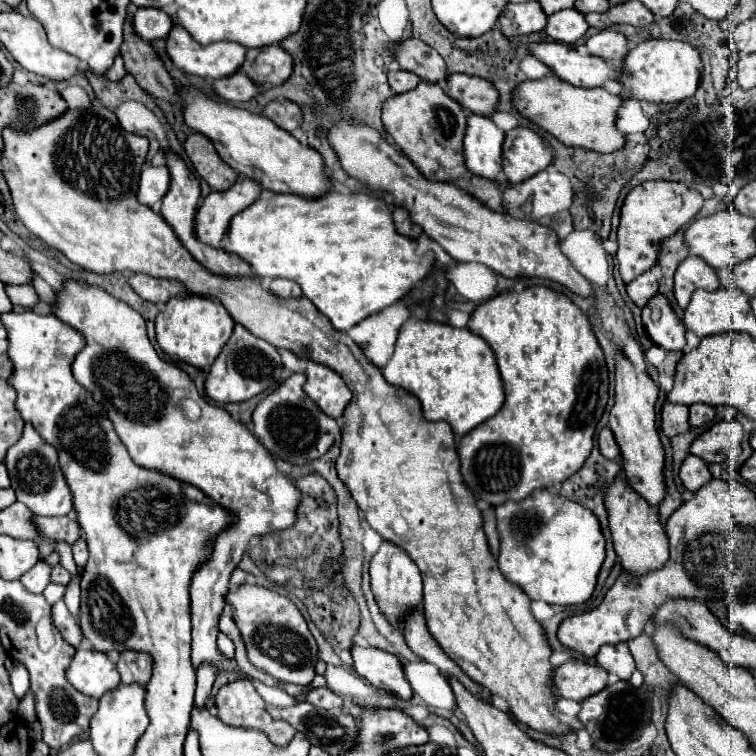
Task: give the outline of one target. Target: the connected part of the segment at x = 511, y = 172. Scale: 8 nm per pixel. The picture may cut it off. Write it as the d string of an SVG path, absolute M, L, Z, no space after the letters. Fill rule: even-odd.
M514 128L502 146L502 166L510 184L520 184L552 164L552 154L544 148L542 136L528 128Z

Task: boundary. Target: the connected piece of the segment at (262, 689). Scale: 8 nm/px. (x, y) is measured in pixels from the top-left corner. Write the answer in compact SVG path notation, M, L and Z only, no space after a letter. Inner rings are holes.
M252 680L252 684L254 684L256 692L266 700L266 704L272 704L272 706L278 706L278 708L288 708L288 706L296 704L296 700L280 688L270 688L270 686L262 684L260 680Z

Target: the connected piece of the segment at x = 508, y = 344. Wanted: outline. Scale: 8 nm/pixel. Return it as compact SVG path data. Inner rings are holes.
M530 286L526 288L522 294L514 294L514 292L502 292L486 302L482 302L480 306L474 308L474 312L470 314L470 320L468 320L468 330L482 336L488 346L492 348L494 356L496 356L496 364L498 364L498 370L500 370L500 376L502 376L502 382L504 382L504 390L506 390L506 402L502 406L502 410L492 416L490 420L482 422L476 430L472 430L472 436L470 432L460 440L460 446L458 446L458 456L460 456L460 462L462 462L462 476L468 484L468 488L476 494L476 498L482 498L482 500L488 500L492 506L496 504L502 504L506 500L524 500L532 490L536 488L548 488L552 486L554 482L562 482L564 478L572 476L582 464L584 460L588 458L590 450L592 450L592 436L594 436L594 430L596 430L596 424L604 412L604 406L608 402L608 368L606 368L606 360L604 360L604 352L600 350L600 344L592 332L592 326L586 318L586 314L562 292L556 292L548 286Z

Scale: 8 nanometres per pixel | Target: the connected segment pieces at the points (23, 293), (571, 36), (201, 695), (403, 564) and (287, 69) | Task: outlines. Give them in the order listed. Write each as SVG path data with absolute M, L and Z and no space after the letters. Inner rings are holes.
M6 284L6 294L10 296L10 300L14 304L20 304L20 306L26 306L26 308L32 308L36 302L38 302L38 296L34 292L34 288L30 284Z
M576 8L560 10L552 16L548 16L546 34L556 42L574 44L576 40L580 40L586 34L586 30L588 30L588 22L586 22L584 14L578 12Z
M200 666L198 668L198 688L196 688L196 708L204 708L208 696L210 696L210 690L212 690L212 684L214 684L214 678L216 678L216 672L210 668L210 666Z
M382 540L380 550L370 560L370 582L372 582L372 592L374 592L376 600L378 600L378 606L380 606L382 614L394 626L400 626L402 616L410 608L416 608L416 606L422 604L420 570L416 568L412 558L408 558L408 554L400 546L396 546L396 544L388 542L388 540Z
M264 46L244 64L244 72L256 86L278 86L292 74L292 58L280 46Z

